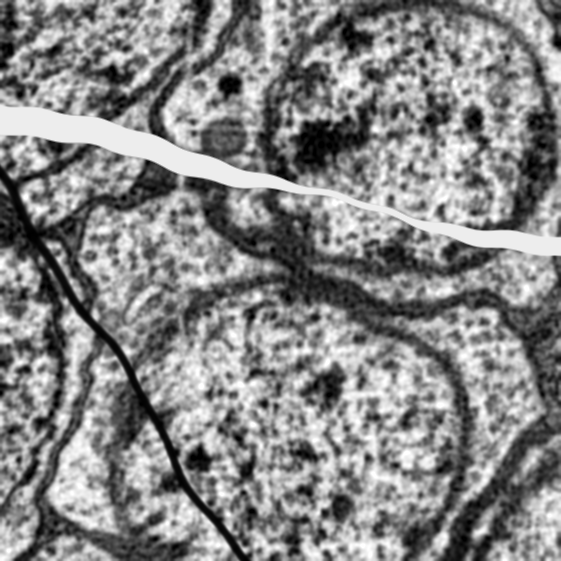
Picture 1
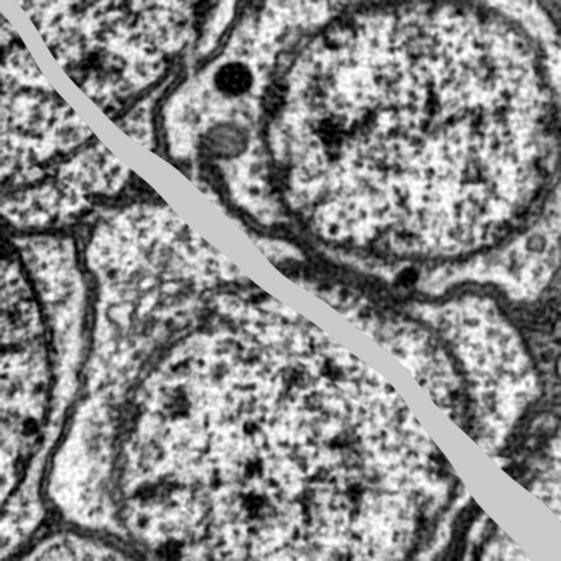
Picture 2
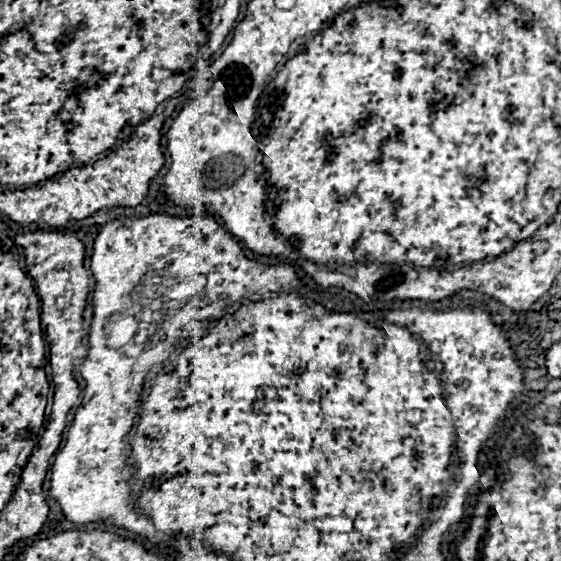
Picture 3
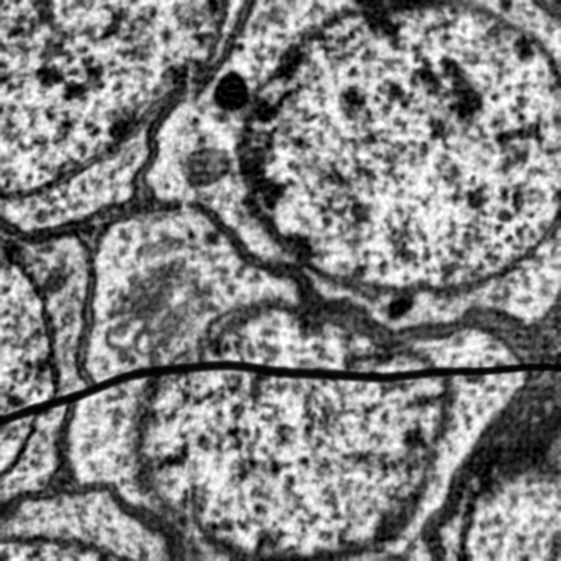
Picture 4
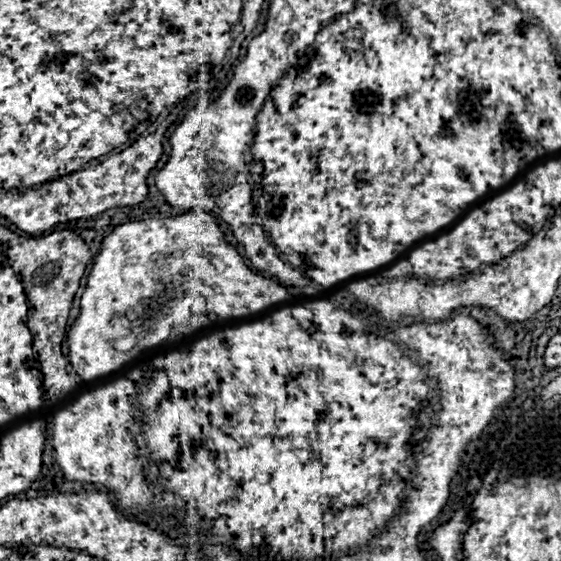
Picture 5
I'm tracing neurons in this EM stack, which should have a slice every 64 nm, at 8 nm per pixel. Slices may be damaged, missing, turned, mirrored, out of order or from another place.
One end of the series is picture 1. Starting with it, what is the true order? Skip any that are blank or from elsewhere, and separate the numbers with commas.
1, 2, 3, 4, 5

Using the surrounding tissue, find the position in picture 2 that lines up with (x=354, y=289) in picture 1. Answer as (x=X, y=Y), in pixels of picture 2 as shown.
(x=369, y=268)

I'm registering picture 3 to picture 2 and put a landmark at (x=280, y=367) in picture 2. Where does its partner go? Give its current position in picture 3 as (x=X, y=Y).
(x=279, y=362)

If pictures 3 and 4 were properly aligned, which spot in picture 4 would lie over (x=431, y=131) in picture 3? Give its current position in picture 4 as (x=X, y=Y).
(x=430, y=152)

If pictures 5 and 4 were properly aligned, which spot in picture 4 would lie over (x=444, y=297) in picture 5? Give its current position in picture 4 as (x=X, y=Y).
(x=452, y=313)

